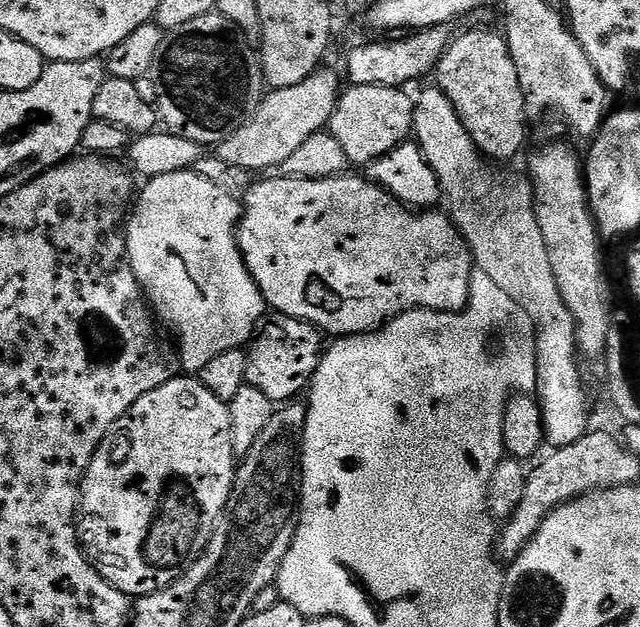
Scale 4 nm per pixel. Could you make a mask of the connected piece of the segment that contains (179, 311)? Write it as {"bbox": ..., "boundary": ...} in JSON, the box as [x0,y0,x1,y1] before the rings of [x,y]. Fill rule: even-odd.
{"bbox":[125,169,268,373],"boundary":[[[194,169],[190,171],[178,171],[177,173],[165,173],[165,177],[157,177],[156,179],[146,180],[142,184],[143,192],[138,192],[137,202],[134,204],[133,210],[130,212],[129,218],[125,223],[125,234],[127,236],[127,263],[133,269],[133,273],[137,277],[140,287],[145,292],[145,298],[154,314],[157,316],[158,322],[163,323],[169,330],[175,334],[175,339],[179,342],[177,346],[177,363],[180,368],[183,367],[184,372],[197,373],[201,369],[205,369],[205,364],[213,357],[217,357],[221,353],[225,353],[229,349],[243,349],[251,342],[257,328],[264,322],[265,314],[268,310],[266,301],[263,299],[262,293],[259,291],[258,285],[253,281],[253,277],[249,273],[249,269],[245,265],[243,255],[239,251],[239,216],[241,214],[241,203],[237,198],[234,199],[225,188],[216,180],[207,179],[203,175],[198,175]]]}

